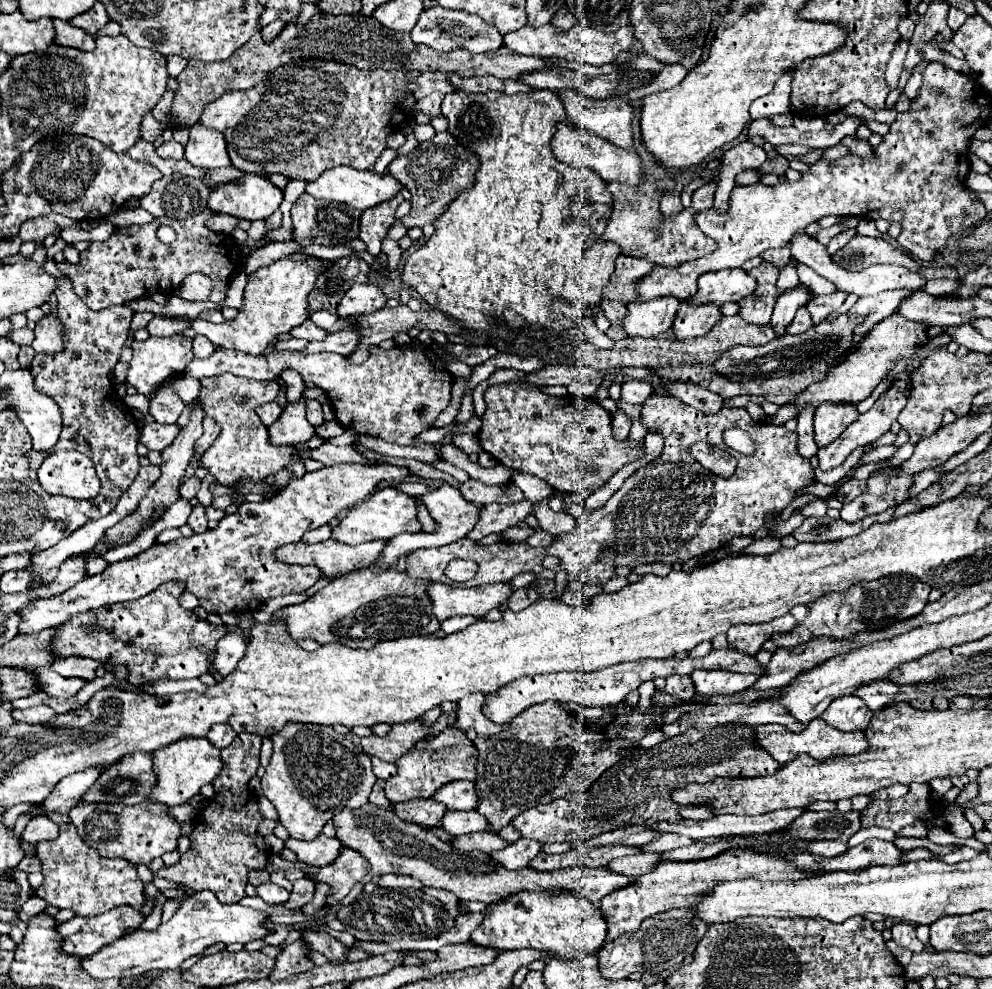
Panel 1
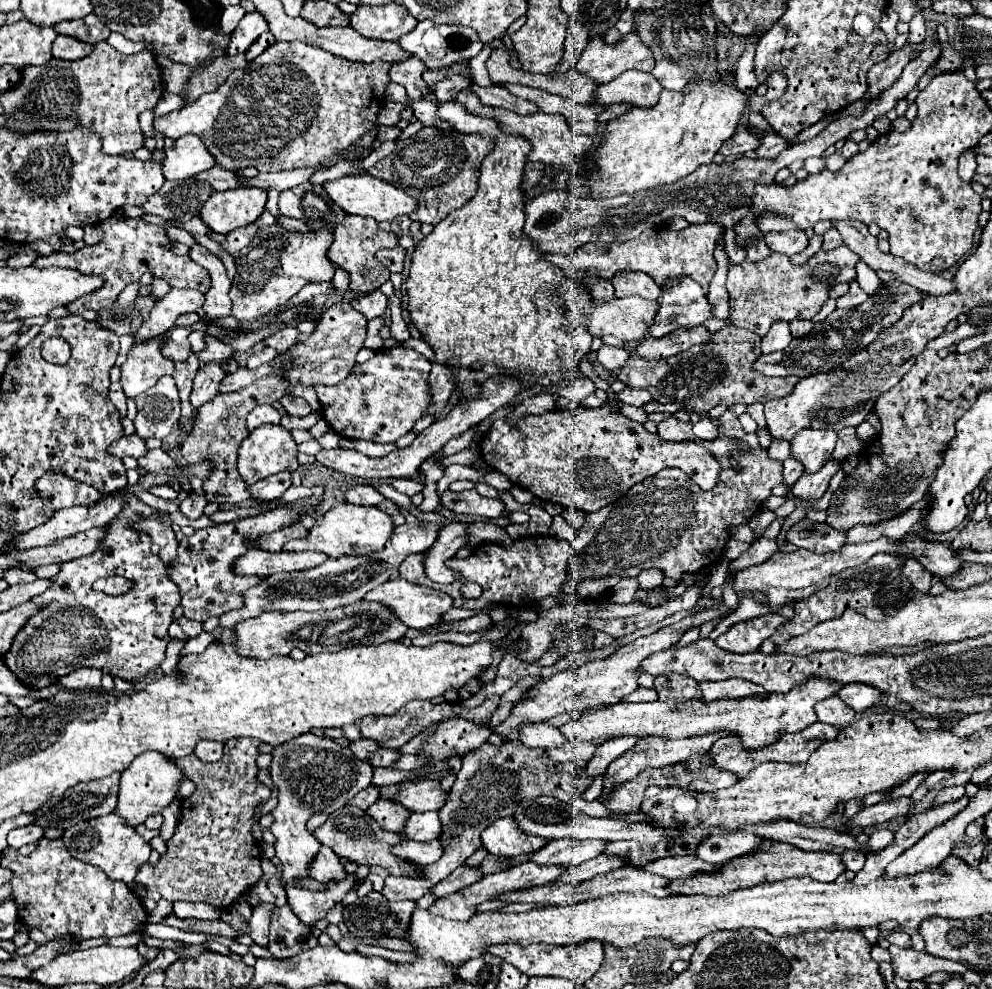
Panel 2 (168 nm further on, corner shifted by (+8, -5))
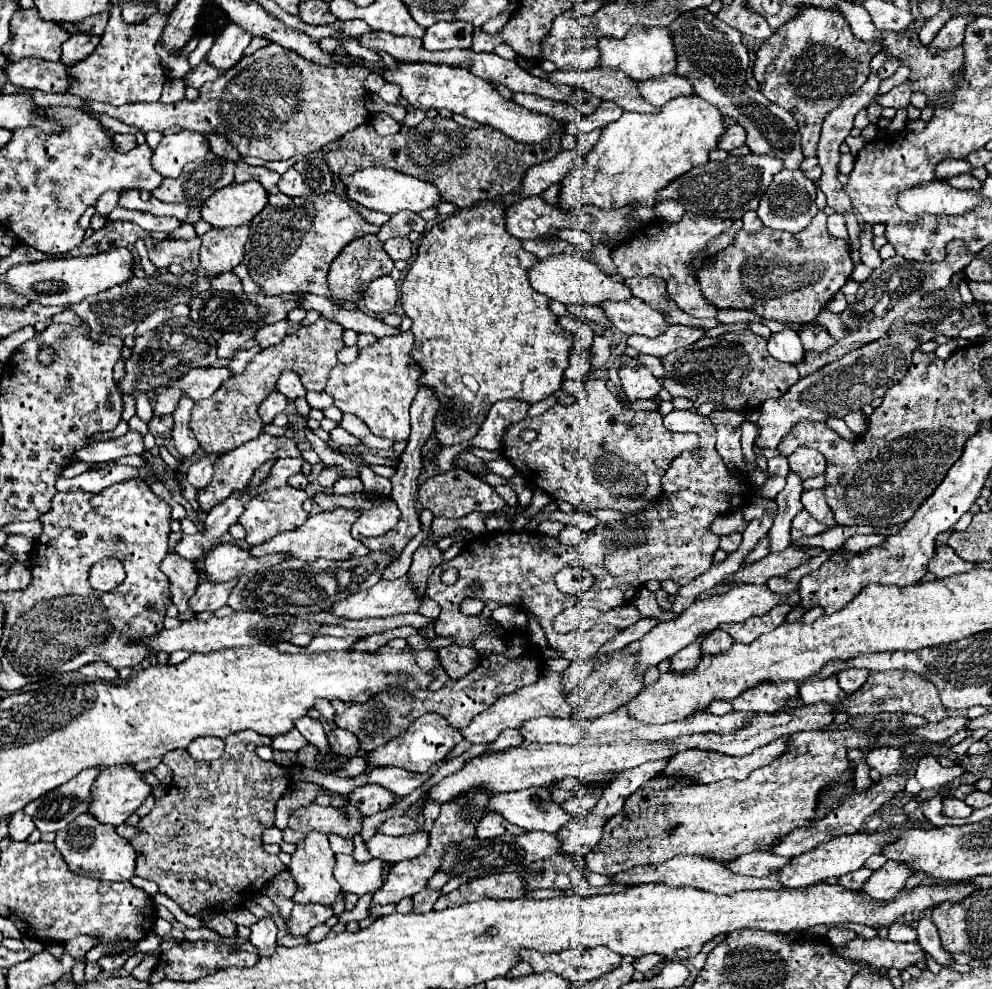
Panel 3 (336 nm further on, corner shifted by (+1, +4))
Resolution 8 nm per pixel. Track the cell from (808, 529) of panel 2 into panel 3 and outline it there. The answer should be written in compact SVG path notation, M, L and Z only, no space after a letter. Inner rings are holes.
M801 510L801 512L795 516L795 520L793 520L791 538L793 538L793 540L801 540L801 538L809 538L809 536L827 532L827 530L829 530L829 526L817 522L807 510Z

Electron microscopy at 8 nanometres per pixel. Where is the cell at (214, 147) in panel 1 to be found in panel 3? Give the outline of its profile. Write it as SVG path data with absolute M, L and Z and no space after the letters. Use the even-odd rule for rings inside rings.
M181 130L177 134L163 136L151 162L163 178L177 178L185 164L205 158L209 152L209 140L203 134Z

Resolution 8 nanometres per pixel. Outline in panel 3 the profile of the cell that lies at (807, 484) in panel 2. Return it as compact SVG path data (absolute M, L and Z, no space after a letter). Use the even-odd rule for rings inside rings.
M825 488L805 490L803 496L801 496L801 502L803 502L805 510L807 510L815 520L819 520L819 522L823 522L823 524L835 526L833 512L831 512L831 508L829 508L827 502L825 502Z

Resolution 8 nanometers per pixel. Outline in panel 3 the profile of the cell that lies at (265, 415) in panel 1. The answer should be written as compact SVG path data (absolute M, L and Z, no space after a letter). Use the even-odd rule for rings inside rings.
M277 390L271 392L271 394L261 402L261 406L259 406L259 416L261 416L263 424L271 424L273 418L275 418L279 412L285 410L285 406L287 406L287 398L285 398L281 392L277 392Z

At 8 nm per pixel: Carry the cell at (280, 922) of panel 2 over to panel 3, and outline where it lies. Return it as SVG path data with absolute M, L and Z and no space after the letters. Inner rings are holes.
M289 870L277 874L265 888L263 888L263 894L267 894L279 908L279 916L289 922L291 918L291 908L295 906L293 902L293 894L295 894L295 880L291 880L291 874Z

